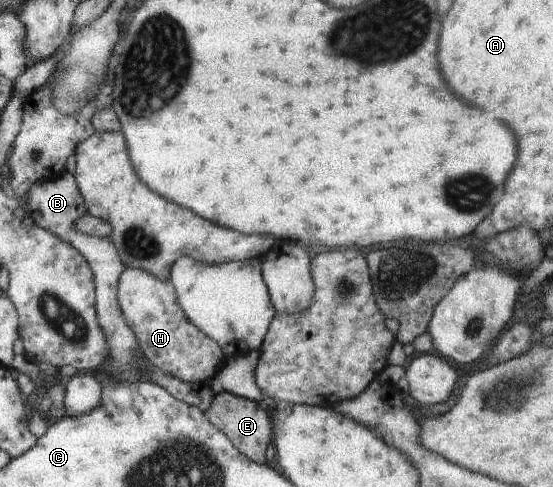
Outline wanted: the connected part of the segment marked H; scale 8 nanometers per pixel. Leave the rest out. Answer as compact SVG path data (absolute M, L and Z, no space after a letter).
M128 267L120 275L117 299L141 353L147 362L156 365L164 373L192 384L196 381L205 383L210 382L226 365L227 358L219 344L204 335L196 325L192 325L180 309L176 289L170 279L164 281L144 269Z

